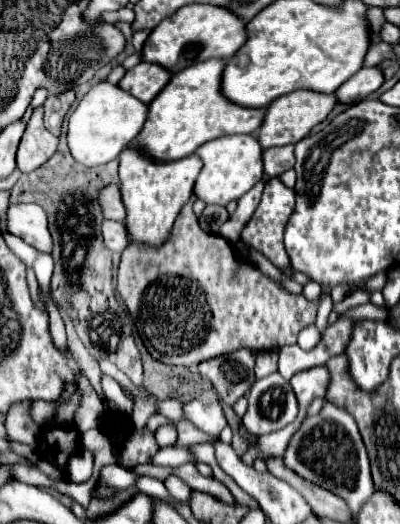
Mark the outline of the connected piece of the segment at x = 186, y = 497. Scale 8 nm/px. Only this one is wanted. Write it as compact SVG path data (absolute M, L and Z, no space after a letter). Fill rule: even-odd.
M168 477L166 481L164 481L164 485L166 485L166 489L168 489L168 493L170 493L170 497L174 499L174 501L178 501L178 503L190 503L190 495L192 495L192 489L182 481L182 479L178 479L178 477Z

